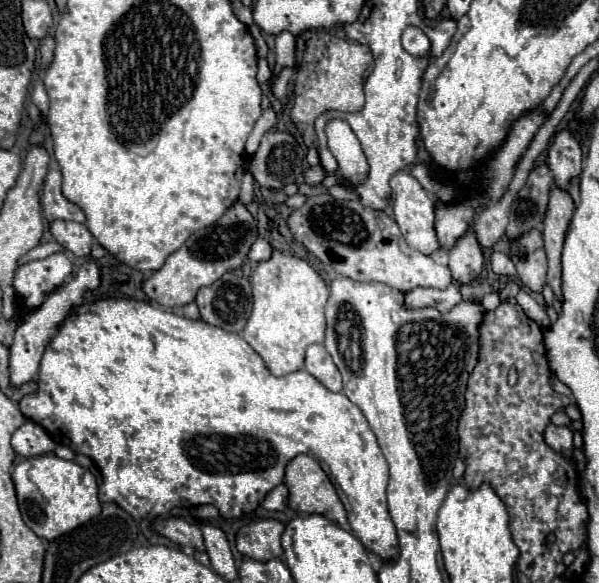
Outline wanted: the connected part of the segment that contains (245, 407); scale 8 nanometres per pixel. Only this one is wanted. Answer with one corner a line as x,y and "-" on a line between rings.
100,299
94,303
74,305
68,317
62,321
58,333
54,335
54,339
50,339
48,345
54,351
44,351
42,355
38,381
36,381
38,389
34,393
24,395
18,401
18,407
26,419
42,425
58,445
66,445
74,453
92,457
92,461
98,465
102,473
102,483
99,486
100,501
116,501
134,519
160,517
160,515
166,515
172,507
196,507
204,503
214,505
222,517
232,519
232,517
240,517
244,513
254,511
260,505
262,497
278,485
278,479
284,479
286,463
294,459
296,455
304,453
304,455
314,457
327,475
332,473
332,476
328,478
346,507
350,529
364,543
364,547
370,549
382,561
398,559
398,537
394,533
394,523
390,521
387,507
386,490
389,481
389,467
386,459
382,457
382,451
378,449
378,441
366,417
354,403
350,403
350,399
344,393
328,391
318,379
314,379
306,371
296,371
284,377
274,377
264,367
260,355
242,339
240,333
224,331
216,325
208,325
202,319
180,317
160,307
154,307
146,301
134,301
134,299

